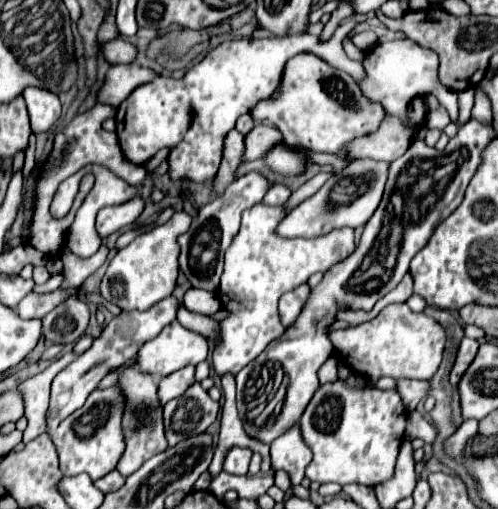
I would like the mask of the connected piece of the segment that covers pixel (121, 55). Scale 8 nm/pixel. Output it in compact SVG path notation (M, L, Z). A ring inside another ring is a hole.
M113 39L103 43L103 53L105 53L105 59L111 63L131 63L135 59L137 49L127 41Z

